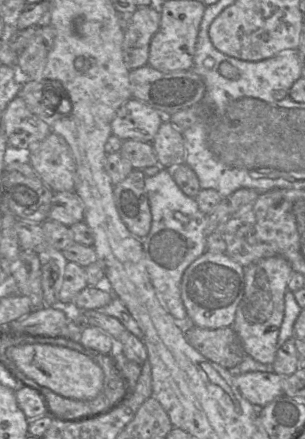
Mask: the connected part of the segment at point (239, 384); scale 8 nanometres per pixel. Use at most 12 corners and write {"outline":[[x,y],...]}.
{"outline":[[273,371],[233,374],[253,406],[284,395],[283,376]]}

